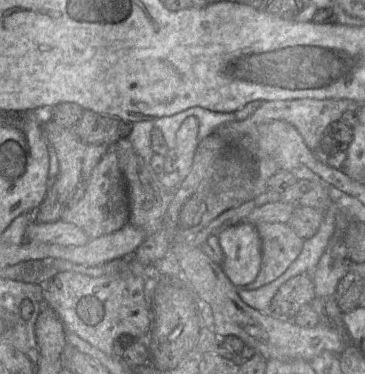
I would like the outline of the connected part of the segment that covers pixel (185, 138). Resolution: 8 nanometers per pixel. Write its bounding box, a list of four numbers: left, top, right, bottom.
[176,116,199,180]

